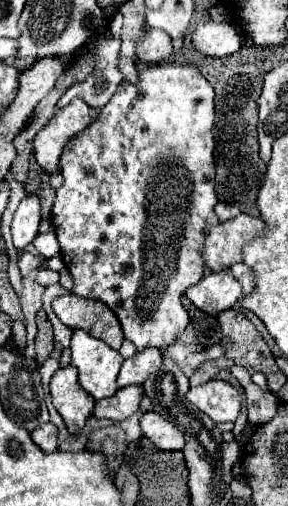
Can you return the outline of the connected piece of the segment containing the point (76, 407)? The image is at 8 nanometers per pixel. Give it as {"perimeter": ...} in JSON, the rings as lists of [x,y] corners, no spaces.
{"perimeter":[[[68,365],[58,369],[50,379],[50,395],[52,403],[62,415],[70,435],[78,435],[86,425],[86,419],[92,415],[94,397],[90,397],[80,385],[76,377],[76,367]]]}

